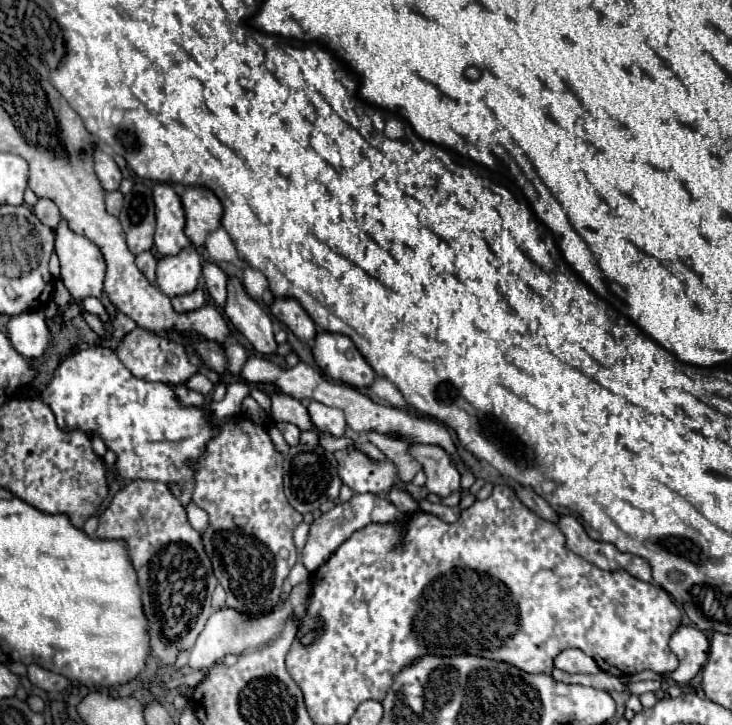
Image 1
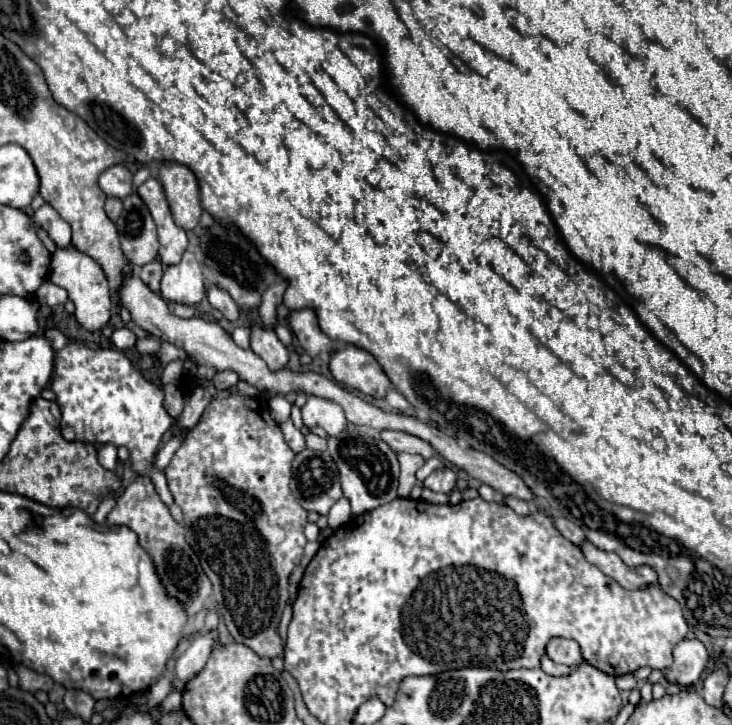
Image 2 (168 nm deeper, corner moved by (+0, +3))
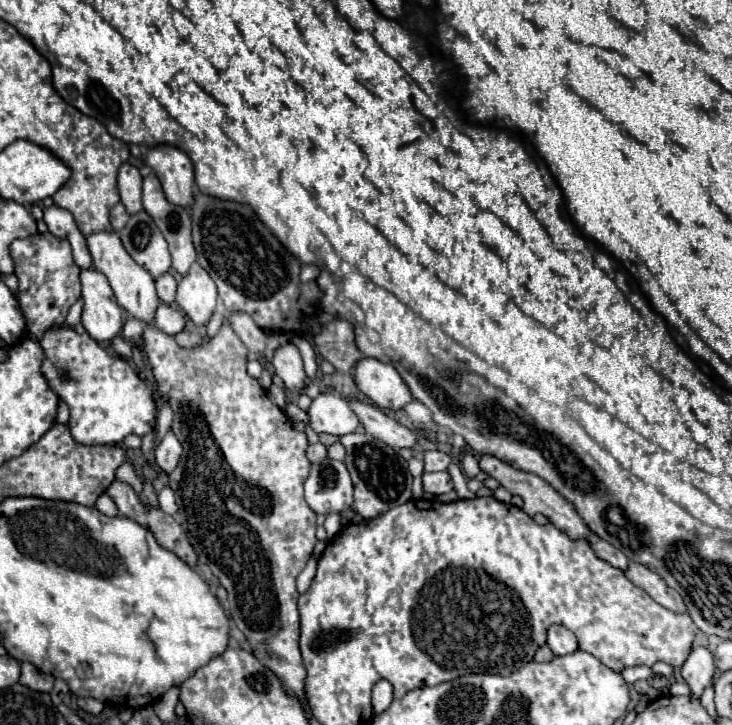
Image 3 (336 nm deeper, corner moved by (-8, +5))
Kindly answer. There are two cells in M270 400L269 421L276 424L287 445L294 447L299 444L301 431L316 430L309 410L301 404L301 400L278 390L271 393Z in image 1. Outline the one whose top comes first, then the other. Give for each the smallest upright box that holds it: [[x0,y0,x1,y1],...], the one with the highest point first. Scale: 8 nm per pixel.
[[268,390,316,431],[275,421,301,447]]

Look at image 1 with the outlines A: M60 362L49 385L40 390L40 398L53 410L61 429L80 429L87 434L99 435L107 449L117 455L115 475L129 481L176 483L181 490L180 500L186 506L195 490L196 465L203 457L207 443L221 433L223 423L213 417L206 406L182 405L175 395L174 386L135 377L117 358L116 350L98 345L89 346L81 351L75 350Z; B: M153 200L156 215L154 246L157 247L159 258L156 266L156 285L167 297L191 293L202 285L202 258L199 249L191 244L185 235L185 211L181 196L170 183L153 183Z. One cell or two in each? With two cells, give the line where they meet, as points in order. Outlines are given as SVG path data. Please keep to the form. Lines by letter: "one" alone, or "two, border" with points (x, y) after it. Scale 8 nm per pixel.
A: one
B: two, border (190, 244), (187, 244), (175, 254), (166, 254), (159, 257)

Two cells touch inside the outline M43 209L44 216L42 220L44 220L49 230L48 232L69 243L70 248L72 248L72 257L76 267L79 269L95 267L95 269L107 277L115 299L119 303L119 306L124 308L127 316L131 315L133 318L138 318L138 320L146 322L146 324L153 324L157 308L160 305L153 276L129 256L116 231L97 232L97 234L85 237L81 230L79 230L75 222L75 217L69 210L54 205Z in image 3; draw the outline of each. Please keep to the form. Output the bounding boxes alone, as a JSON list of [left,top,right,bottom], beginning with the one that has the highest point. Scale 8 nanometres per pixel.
[[42,205,94,269],[86,232,160,324]]

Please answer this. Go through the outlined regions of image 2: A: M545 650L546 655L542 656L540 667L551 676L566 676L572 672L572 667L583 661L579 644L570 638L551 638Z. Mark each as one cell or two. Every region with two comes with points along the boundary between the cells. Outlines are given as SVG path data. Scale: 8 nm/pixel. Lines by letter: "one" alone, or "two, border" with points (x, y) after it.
A: two, border (545, 655), (554, 661), (565, 663), (571, 667)

